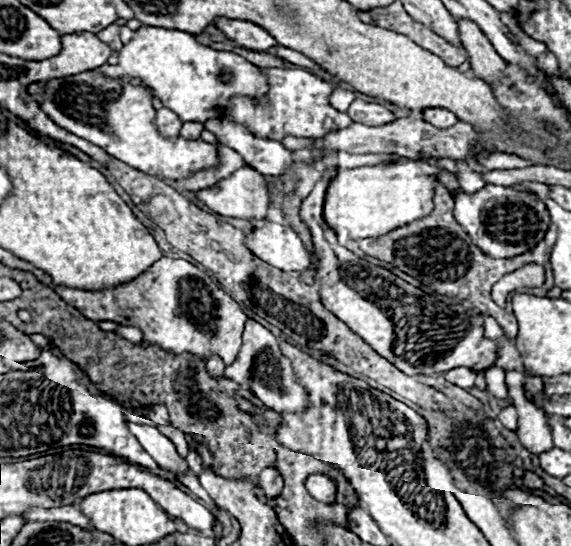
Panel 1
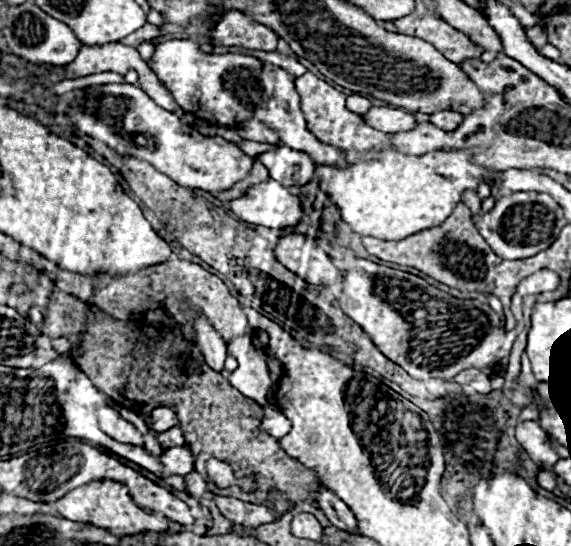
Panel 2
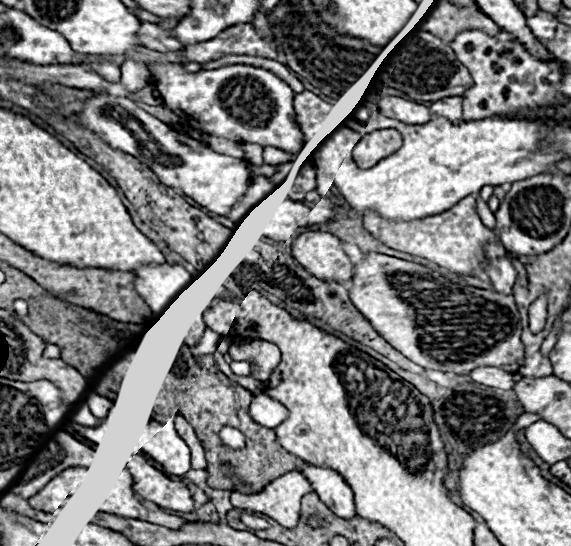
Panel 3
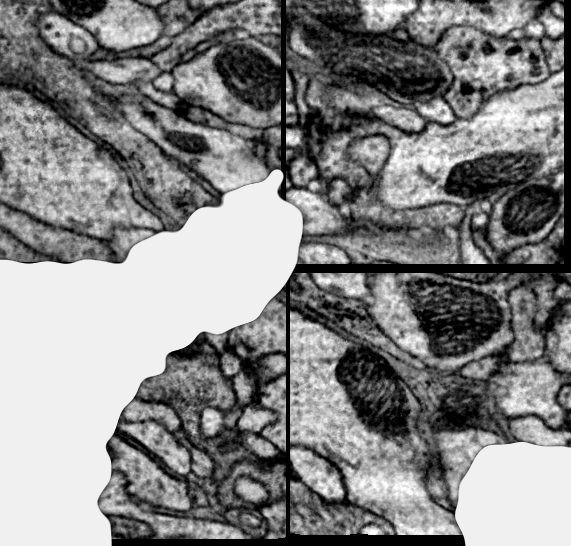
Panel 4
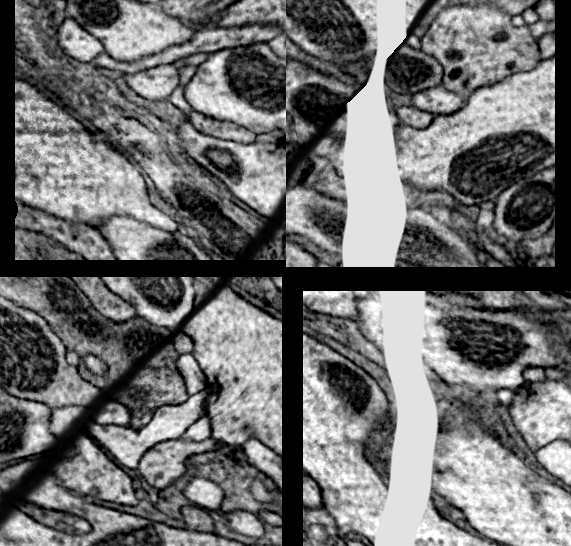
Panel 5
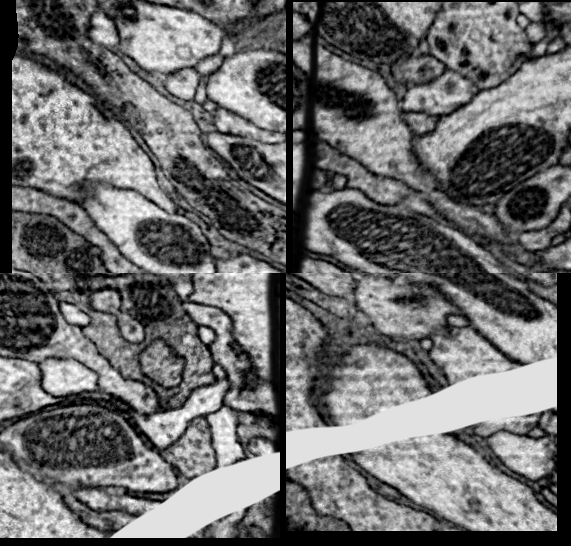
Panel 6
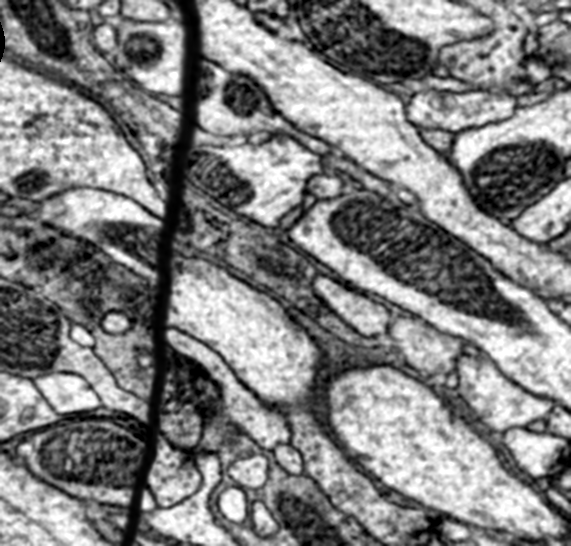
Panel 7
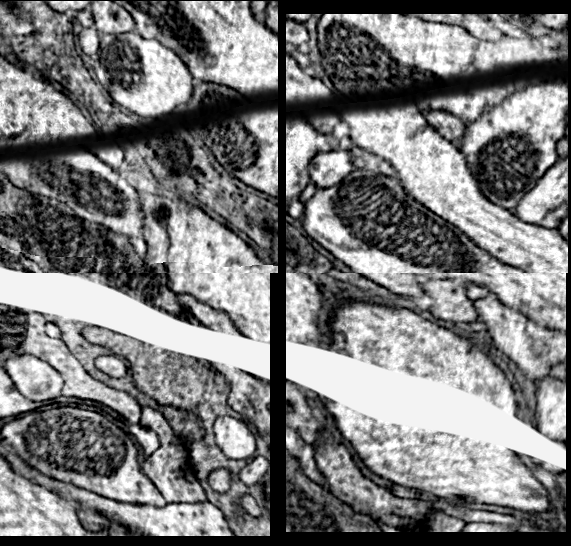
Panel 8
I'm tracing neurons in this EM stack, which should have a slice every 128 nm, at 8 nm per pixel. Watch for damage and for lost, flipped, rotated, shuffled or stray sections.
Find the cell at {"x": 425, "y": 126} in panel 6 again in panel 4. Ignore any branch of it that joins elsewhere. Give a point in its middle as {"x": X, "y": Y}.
{"x": 408, "y": 121}

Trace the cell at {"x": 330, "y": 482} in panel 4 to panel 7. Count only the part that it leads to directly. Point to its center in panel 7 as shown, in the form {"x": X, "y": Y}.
{"x": 288, "y": 456}

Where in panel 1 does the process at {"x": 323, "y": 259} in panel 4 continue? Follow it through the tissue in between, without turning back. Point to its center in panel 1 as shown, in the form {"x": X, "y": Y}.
{"x": 277, "y": 244}

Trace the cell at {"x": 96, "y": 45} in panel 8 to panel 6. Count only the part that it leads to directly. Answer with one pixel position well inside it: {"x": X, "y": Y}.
{"x": 102, "y": 31}

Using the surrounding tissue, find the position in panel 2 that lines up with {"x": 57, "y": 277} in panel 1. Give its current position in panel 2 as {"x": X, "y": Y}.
{"x": 69, "y": 280}

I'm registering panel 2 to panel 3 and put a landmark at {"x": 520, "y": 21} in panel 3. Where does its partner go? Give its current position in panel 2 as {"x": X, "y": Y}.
{"x": 520, "y": 36}

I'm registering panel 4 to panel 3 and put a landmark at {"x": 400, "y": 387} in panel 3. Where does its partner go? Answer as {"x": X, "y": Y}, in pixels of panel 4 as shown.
{"x": 401, "y": 388}

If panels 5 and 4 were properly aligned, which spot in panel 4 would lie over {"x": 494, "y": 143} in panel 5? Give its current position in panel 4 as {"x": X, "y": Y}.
{"x": 500, "y": 150}

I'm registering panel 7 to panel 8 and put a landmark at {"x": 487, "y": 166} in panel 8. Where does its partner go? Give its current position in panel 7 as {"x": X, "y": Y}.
{"x": 493, "y": 181}

